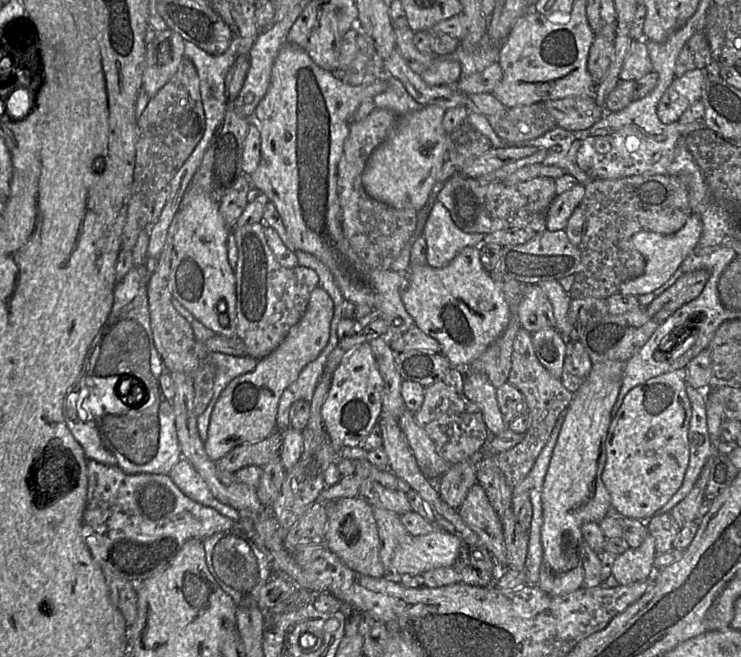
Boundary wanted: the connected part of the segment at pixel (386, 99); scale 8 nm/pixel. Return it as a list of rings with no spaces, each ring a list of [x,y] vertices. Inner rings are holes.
[[[385,74],[380,80],[387,82],[387,89],[374,96],[371,100],[377,108],[391,110],[399,117],[424,108],[417,103],[406,91],[402,83],[389,74]]]

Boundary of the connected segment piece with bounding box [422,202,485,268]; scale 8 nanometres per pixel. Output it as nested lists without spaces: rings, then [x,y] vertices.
[[[434,203],[422,237],[426,241],[426,264],[440,268],[449,264],[466,247],[480,246],[485,234],[466,233],[452,221],[448,207]]]

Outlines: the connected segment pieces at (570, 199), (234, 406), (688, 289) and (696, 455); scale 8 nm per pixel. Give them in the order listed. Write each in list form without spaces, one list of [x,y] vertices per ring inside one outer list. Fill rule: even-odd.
[[[577,184],[570,190],[559,193],[553,199],[547,213],[547,230],[565,230],[573,211],[580,205],[585,194],[585,185]]]
[[[320,287],[311,292],[305,314],[289,331],[283,342],[268,356],[258,360],[255,369],[228,383],[221,392],[210,416],[205,441],[209,459],[217,461],[232,449],[267,438],[276,430],[279,399],[284,390],[299,376],[303,368],[315,360],[327,346],[331,335],[334,304]]]
[[[706,269],[684,274],[645,306],[647,315],[650,319],[662,323],[679,307],[698,298],[709,277],[710,273]]]
[[[689,383],[686,384],[686,389],[692,408],[688,431],[689,464],[681,487],[656,514],[671,512],[673,507],[691,491],[707,460],[714,453],[718,453],[717,448],[713,446],[707,426],[706,401],[709,391],[699,390]]]

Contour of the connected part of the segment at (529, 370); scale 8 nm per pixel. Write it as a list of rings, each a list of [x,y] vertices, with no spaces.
[[[524,329],[517,333],[513,342],[512,365],[507,379],[507,383],[515,386],[524,396],[530,425],[520,443],[509,450],[496,453],[497,464],[512,487],[527,476],[545,446],[557,419],[565,413],[574,397],[574,393],[566,389],[560,379],[538,360],[531,335],[531,332]]]

